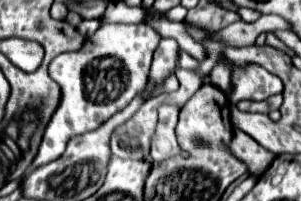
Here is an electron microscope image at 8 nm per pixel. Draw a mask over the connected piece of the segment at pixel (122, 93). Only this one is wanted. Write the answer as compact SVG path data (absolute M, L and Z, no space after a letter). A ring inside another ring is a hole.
M102 24L98 32L86 38L86 44L76 52L58 54L50 62L50 78L60 86L62 100L46 126L38 156L32 168L44 166L56 160L66 150L66 144L74 136L102 126L110 116L120 112L130 104L130 100L140 94L146 86L148 70L152 64L152 54L160 44L158 32L148 24Z

